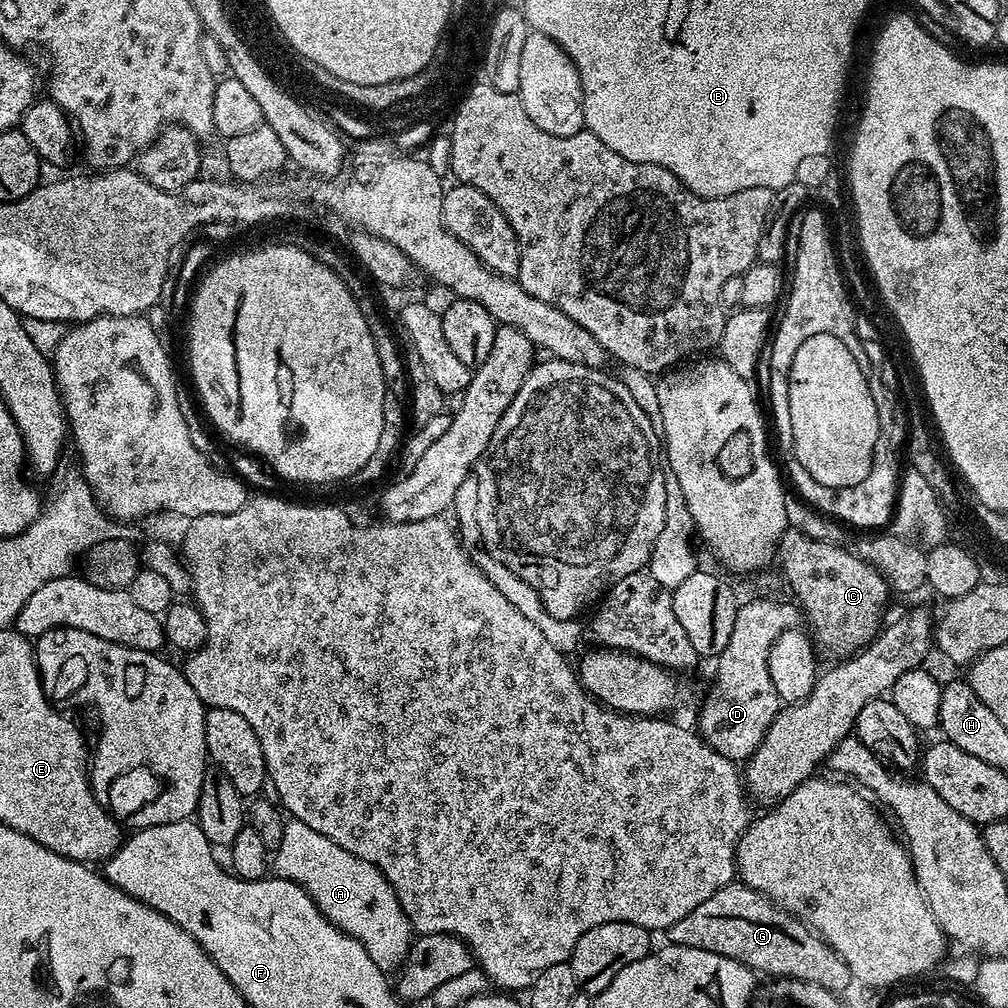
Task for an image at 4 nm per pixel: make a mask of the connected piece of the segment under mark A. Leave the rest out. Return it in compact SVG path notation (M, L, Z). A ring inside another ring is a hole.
M288 818L284 822L282 842L274 851L274 872L279 879L289 880L302 886L306 890L306 894L310 894L310 898L314 898L318 910L322 910L322 914L329 922L360 942L366 950L366 954L370 954L370 958L374 958L374 962L379 968L396 970L403 964L404 957L408 955L412 946L414 929L398 902L392 883L384 877L382 870L378 870L378 866L350 854L350 850L342 850L342 846L338 846L338 842L326 838L326 834L318 834L318 830L310 830L310 826L306 826L306 822Z

